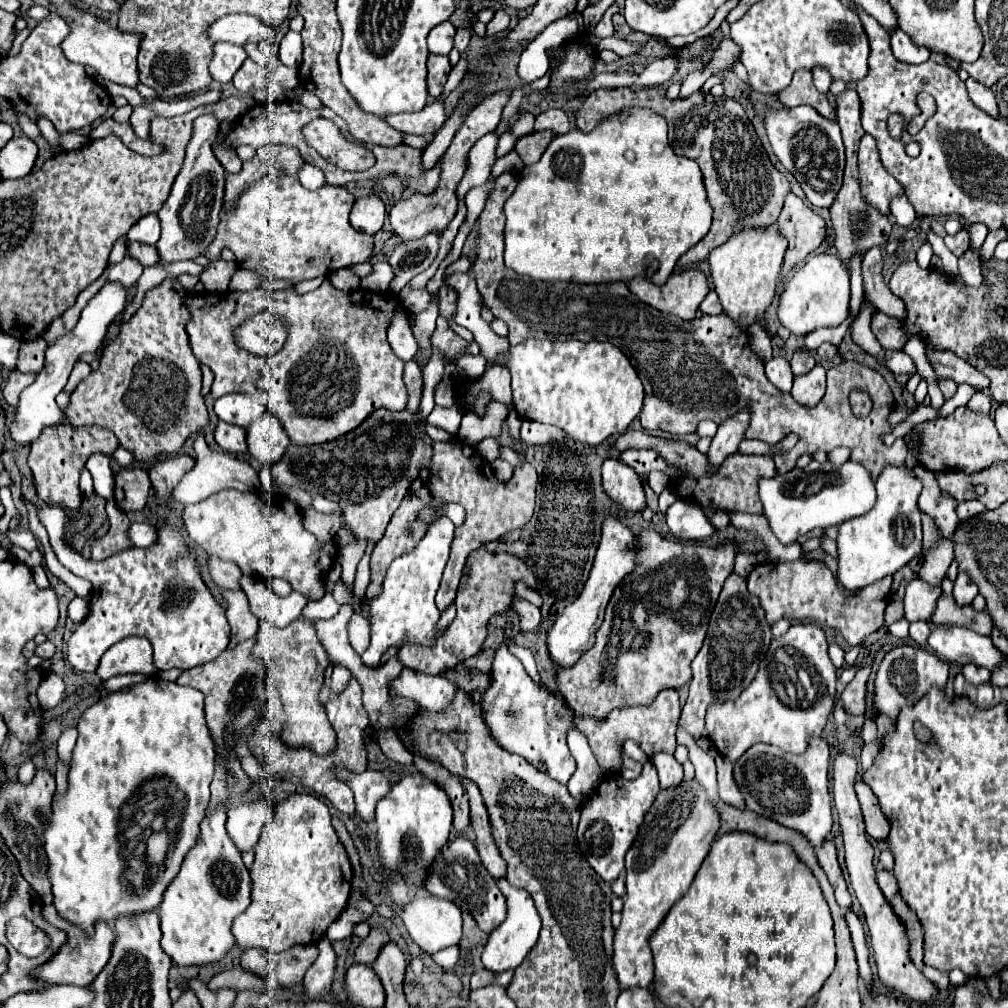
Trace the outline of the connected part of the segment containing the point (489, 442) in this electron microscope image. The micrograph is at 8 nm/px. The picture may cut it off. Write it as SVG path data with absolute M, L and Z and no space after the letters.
M485 438L479 442L477 446L477 452L487 460L487 462L495 462L501 454L501 448L497 446L497 440L495 438Z

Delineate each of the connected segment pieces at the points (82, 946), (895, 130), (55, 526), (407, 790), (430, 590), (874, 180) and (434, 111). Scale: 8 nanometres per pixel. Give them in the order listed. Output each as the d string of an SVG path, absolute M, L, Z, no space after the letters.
M49 904L49 906L43 906L41 910L41 916L53 924L57 930L63 930L67 934L67 942L59 948L59 952L47 960L45 964L37 966L33 972L31 972L31 978L35 982L43 982L43 984L73 984L73 986L89 986L95 976L103 970L103 966L107 964L107 960L111 958L111 946L113 946L113 940L115 940L115 928L111 924L103 924L103 922L97 922L95 924L95 934L89 938L87 934L83 934L79 928L75 928L73 924L69 924L67 920L59 918L59 914L55 912L55 908Z
M891 114L888 118L888 130L895 139L900 139L903 129L904 118L900 114Z
M37 506L39 522L49 534L49 542L59 562L73 574L93 584L89 616L75 628L67 642L67 660L81 672L95 672L101 656L121 638L145 636L153 646L157 670L193 666L215 660L229 644L229 624L225 610L215 602L203 584L197 560L189 554L183 534L171 526L159 526L159 540L149 548L129 548L107 560L85 560L65 542L69 514L59 506Z
M421 774L401 778L389 792L377 802L377 852L383 868L389 870L387 894L397 908L411 900L415 890L425 890L423 880L427 878L427 868L447 844L451 834L453 810L449 796L437 788L435 782Z
M439 518L429 526L429 532L419 542L419 546L397 558L385 576L383 592L371 600L371 644L363 652L361 660L365 666L377 666L381 656L389 650L389 646L401 644L403 640L409 644L431 646L441 634L435 634L435 624L439 622L439 610L435 606L435 594L439 590L443 570L447 563L449 546L453 540L453 522L449 518Z
M865 134L859 146L859 182L863 198L877 206L881 214L889 214L889 202L893 196L903 194L903 186L881 164L877 142Z
M435 100L427 104L423 110L413 112L413 114L395 114L395 116L383 116L383 120L403 132L403 134L417 134L417 136L429 136L431 132L439 130L445 122L445 112L443 112L443 102Z

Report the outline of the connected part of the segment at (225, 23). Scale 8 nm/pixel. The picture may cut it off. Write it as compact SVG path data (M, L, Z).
M229 14L219 18L211 28L209 34L215 42L233 42L239 46L245 44L259 44L275 36L275 28L263 24L259 18L249 14Z

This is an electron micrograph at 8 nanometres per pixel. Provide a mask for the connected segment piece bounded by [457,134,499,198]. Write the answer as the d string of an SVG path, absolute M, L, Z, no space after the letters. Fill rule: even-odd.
M487 134L483 136L469 152L469 168L457 188L457 196L463 198L473 184L485 184L489 178L489 172L495 162L495 144L499 140L499 134Z

